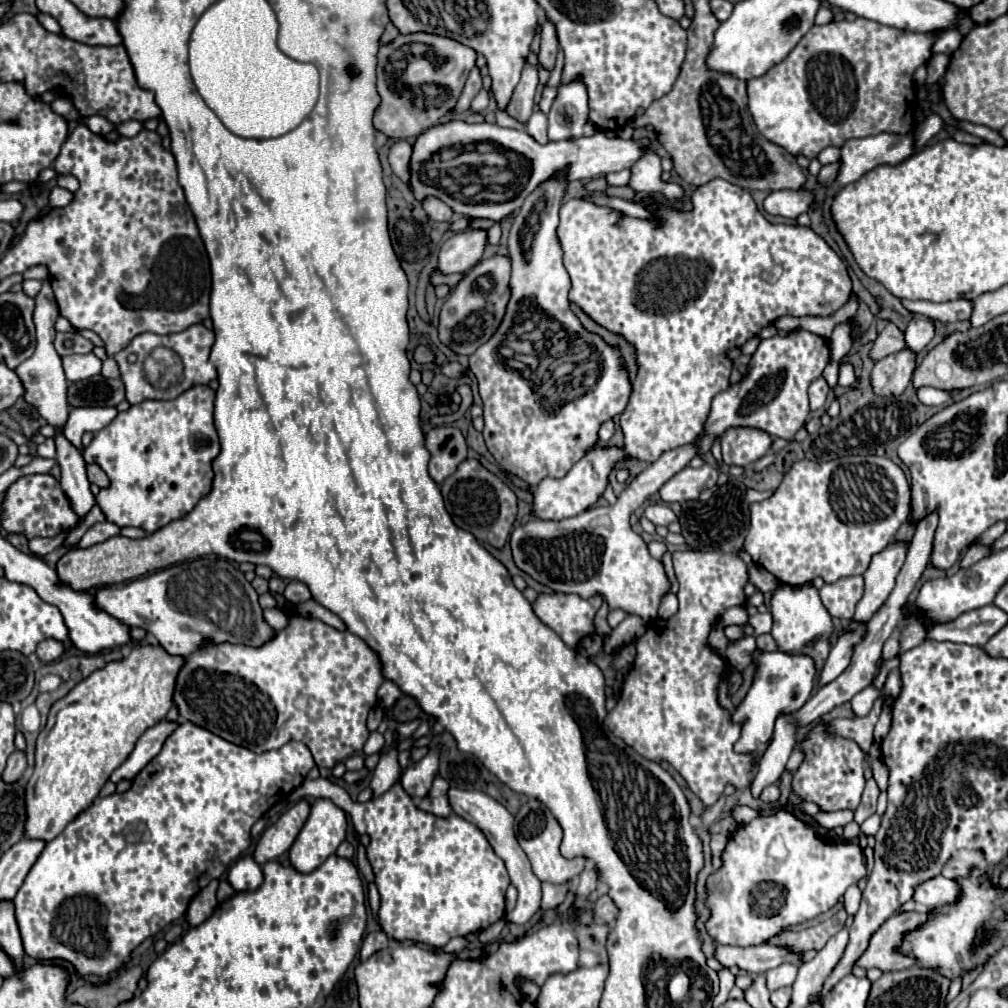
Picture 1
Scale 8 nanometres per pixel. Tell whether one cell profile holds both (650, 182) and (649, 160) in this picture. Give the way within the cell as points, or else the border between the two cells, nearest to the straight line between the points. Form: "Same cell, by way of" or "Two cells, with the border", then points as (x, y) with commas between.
Same cell, by way of (652, 170)

